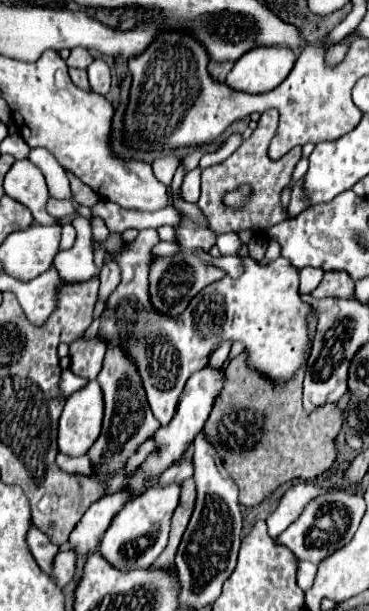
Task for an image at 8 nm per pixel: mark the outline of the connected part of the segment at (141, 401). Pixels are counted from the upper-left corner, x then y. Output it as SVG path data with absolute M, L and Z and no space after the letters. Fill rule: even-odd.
M108 345L102 367L102 391L104 391L106 413L104 413L102 433L98 441L92 445L90 453L96 465L104 465L104 469L116 469L116 465L120 465L124 457L130 457L138 449L138 445L142 445L150 435L158 431L160 423L156 421L156 417L148 407L136 363L128 357L128 353L120 345Z

